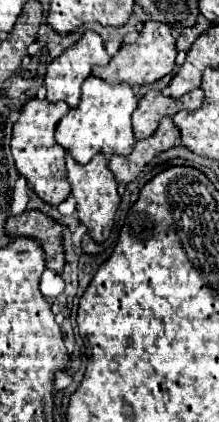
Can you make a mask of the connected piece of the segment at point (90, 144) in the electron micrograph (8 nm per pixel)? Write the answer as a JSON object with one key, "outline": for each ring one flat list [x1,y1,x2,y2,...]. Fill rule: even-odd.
{"outline":[[89,75,83,83,81,91,81,103,75,109,69,109,69,113,59,121,55,129,55,141,71,151,71,155,79,163,91,161,91,157,99,151,105,155,127,155,131,153,135,145,133,127,131,127,131,113,137,107,137,97,133,93,133,87,127,83,107,83,105,79,99,79,95,75]]}

